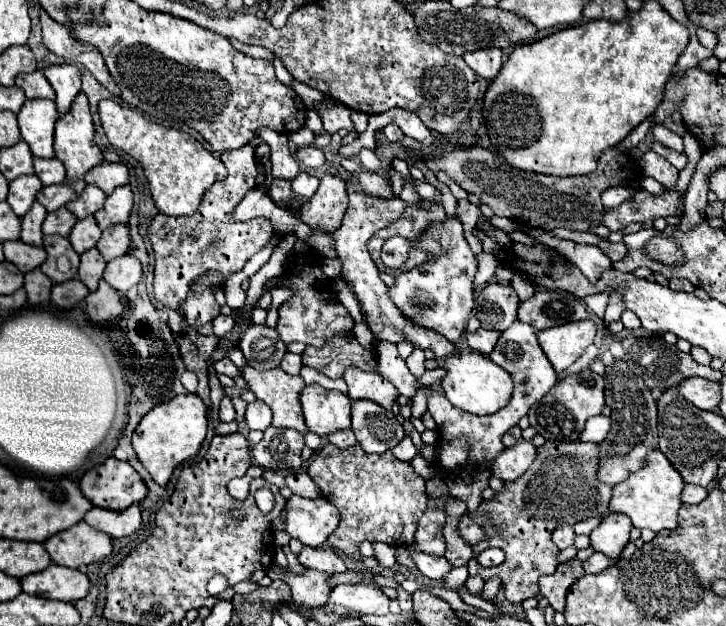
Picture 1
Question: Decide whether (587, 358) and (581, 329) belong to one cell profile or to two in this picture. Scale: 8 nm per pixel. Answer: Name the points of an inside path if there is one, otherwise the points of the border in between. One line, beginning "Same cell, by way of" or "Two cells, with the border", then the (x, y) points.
Two cells, with the border (557, 373), (564, 372), (570, 368), (586, 352), (586, 349), (594, 343)

